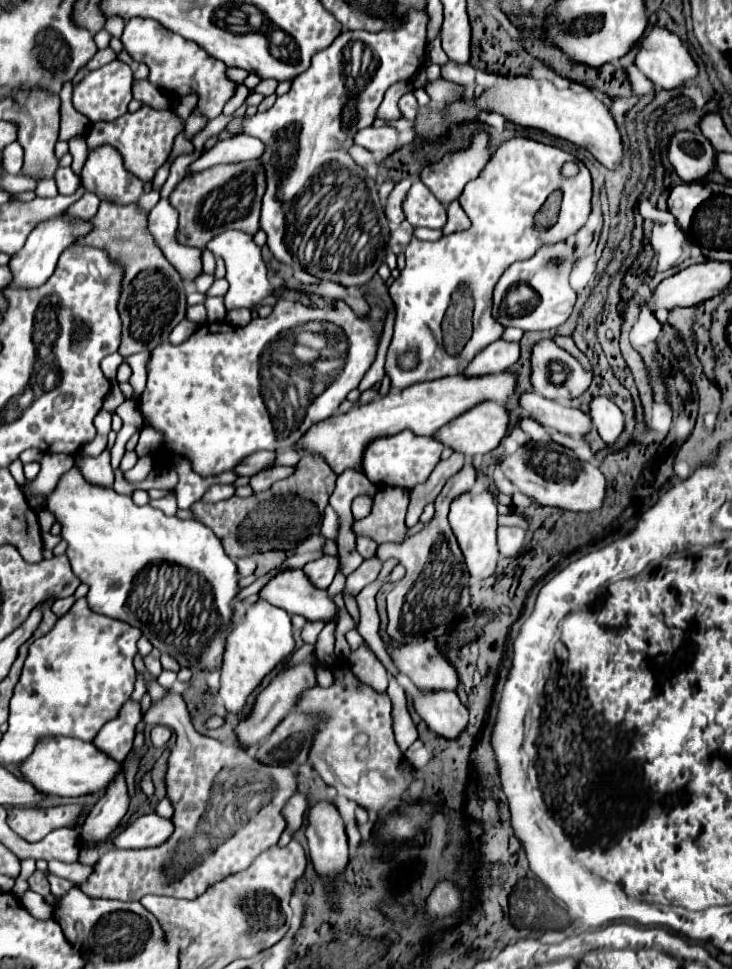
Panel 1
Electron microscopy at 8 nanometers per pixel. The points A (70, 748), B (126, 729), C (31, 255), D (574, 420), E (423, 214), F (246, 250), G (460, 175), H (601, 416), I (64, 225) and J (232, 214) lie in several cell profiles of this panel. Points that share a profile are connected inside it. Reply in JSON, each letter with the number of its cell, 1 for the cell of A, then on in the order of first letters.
{"A":1,"B":2,"C":3,"D":4,"E":5,"F":6,"G":7,"H":8,"I":3,"J":9}

